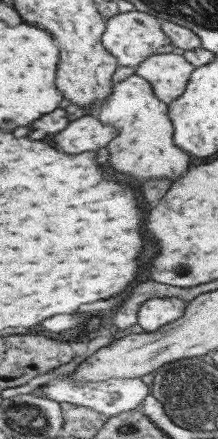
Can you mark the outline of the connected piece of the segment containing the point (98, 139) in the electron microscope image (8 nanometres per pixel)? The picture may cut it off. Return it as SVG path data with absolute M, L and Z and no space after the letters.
M96 115L83 116L76 121L70 121L64 131L54 135L54 143L70 153L94 151L107 145L116 135L116 128L98 122Z

